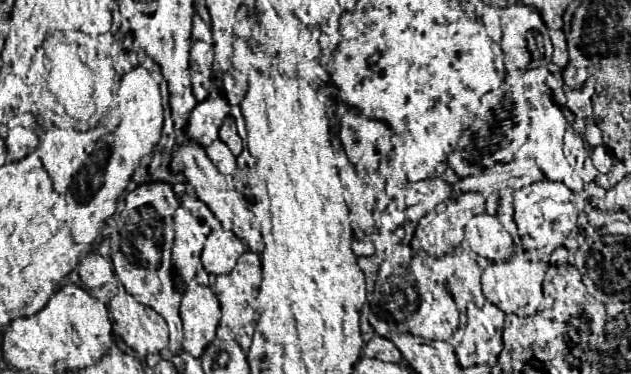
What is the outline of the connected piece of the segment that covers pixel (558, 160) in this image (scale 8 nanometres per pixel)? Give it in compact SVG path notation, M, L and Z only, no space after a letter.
M541 100L539 106L531 106L529 108L529 128L527 128L527 140L529 140L529 148L535 152L535 158L543 170L543 174L551 180L559 180L565 182L571 190L581 192L581 178L567 166L565 156L563 156L563 134L569 128L567 120L565 120L565 110L559 108L553 100Z

